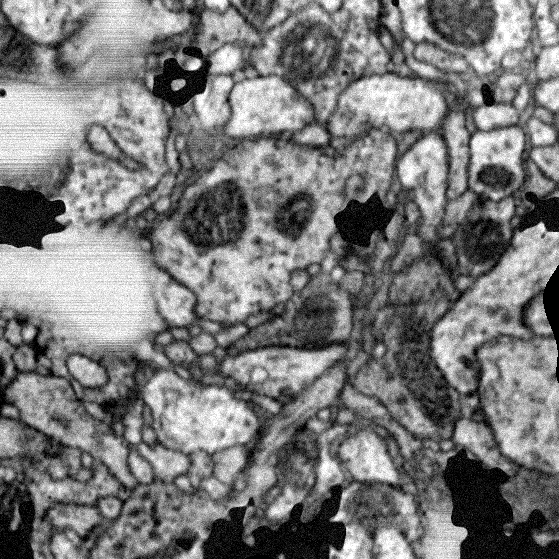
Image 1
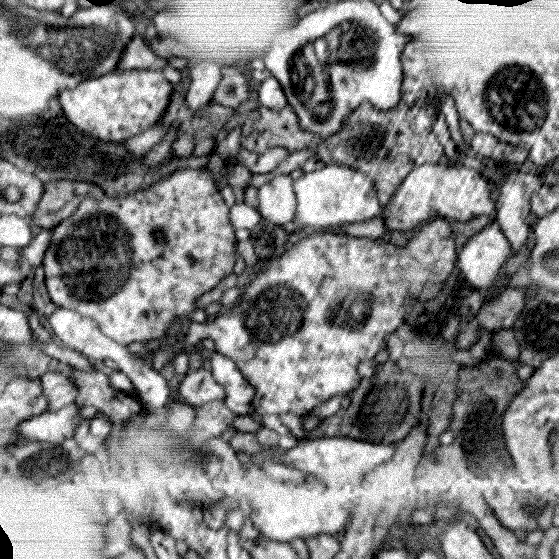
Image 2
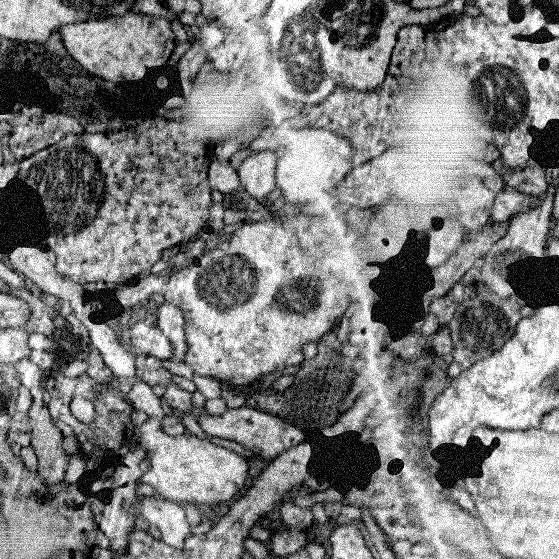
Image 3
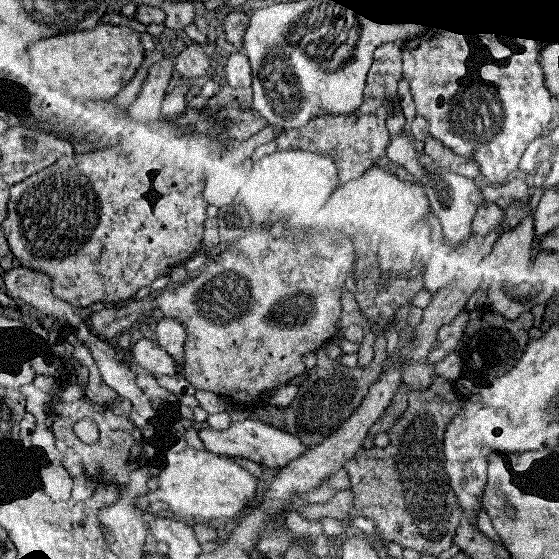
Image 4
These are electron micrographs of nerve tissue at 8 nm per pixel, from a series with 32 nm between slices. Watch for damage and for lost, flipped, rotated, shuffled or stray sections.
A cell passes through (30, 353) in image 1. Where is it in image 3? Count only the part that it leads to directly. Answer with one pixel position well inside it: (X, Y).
(25, 398)

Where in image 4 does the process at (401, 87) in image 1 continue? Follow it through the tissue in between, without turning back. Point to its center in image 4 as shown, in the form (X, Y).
(378, 195)

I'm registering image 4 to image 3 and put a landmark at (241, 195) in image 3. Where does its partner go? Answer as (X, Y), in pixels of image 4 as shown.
(236, 207)

